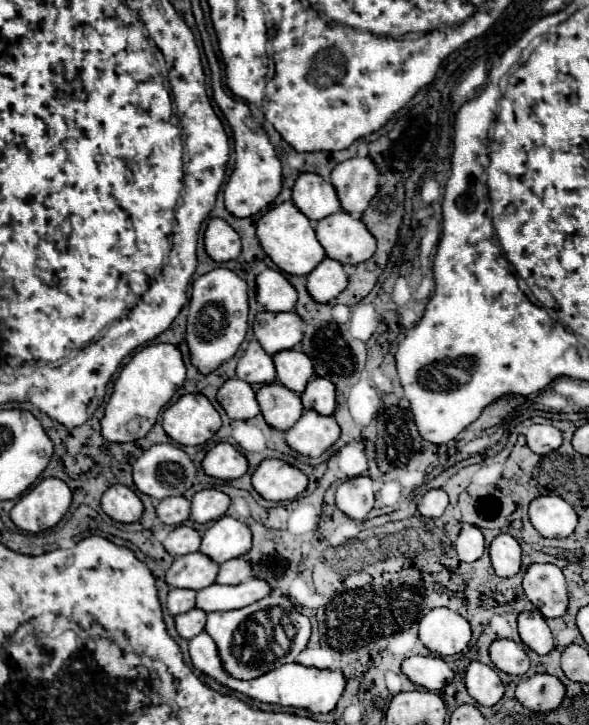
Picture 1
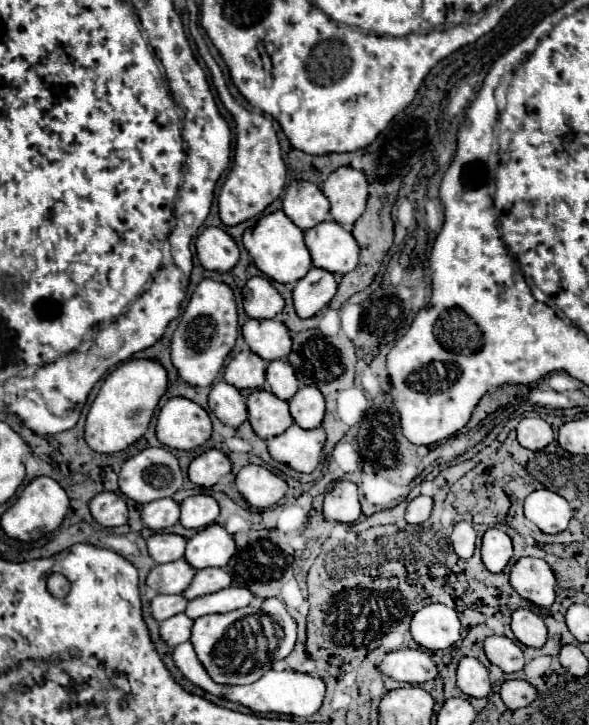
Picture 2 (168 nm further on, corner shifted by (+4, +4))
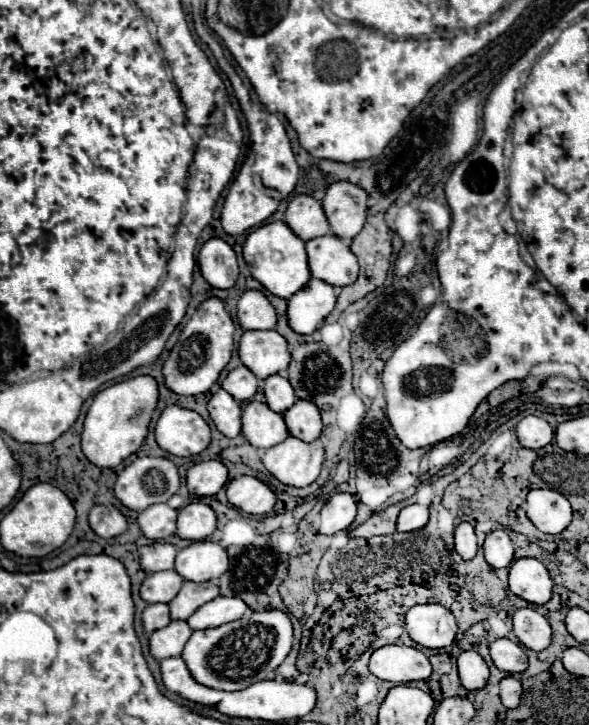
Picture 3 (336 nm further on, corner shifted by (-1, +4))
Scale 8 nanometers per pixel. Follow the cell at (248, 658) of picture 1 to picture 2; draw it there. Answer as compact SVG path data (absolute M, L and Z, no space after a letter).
M253 598L253 602L245 608L197 618L189 640L213 682L251 684L259 680L267 670L271 670L275 662L289 656L297 640L297 624L281 600Z

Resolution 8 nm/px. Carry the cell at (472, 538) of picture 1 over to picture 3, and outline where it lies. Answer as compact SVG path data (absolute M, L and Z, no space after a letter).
M460 522L456 532L454 532L454 544L456 544L456 552L464 558L464 560L472 560L478 552L478 544L476 544L476 534L470 522Z

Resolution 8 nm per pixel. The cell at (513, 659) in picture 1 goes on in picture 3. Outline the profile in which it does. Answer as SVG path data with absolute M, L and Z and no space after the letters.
M508 638L494 640L490 644L490 656L498 670L504 670L510 674L524 672L528 668L528 658L524 654L524 648Z

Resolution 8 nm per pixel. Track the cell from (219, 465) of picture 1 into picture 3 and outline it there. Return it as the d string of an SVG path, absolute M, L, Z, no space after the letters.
M206 460L190 466L186 486L196 496L214 496L228 480L228 468L220 460Z

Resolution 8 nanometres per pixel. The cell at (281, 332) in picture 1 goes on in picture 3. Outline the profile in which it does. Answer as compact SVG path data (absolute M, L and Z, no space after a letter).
M246 330L240 338L240 360L258 378L280 374L290 364L286 338L276 330Z

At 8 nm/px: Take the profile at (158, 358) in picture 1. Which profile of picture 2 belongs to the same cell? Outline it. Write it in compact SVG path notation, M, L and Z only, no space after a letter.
M129 360L115 368L101 384L99 394L91 402L87 422L85 422L85 442L91 450L99 454L121 452L133 442L137 442L159 404L159 398L167 390L167 372L159 362L153 360Z

